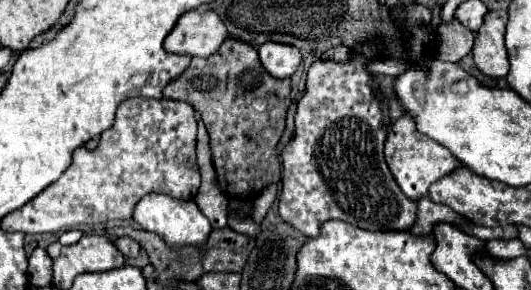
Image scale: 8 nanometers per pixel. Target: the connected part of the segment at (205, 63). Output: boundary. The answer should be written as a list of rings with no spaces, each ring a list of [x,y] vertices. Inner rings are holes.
[[[228,38],[220,46],[220,50],[214,52],[212,56],[192,58],[184,74],[164,88],[164,98],[188,102],[200,112],[202,122],[206,124],[206,130],[210,134],[210,148],[212,148],[212,162],[216,168],[216,180],[218,180],[222,194],[228,200],[252,202],[260,194],[260,190],[280,180],[280,160],[276,154],[276,144],[284,132],[286,112],[288,112],[288,106],[292,104],[290,80],[272,78],[262,68],[254,46]]]

